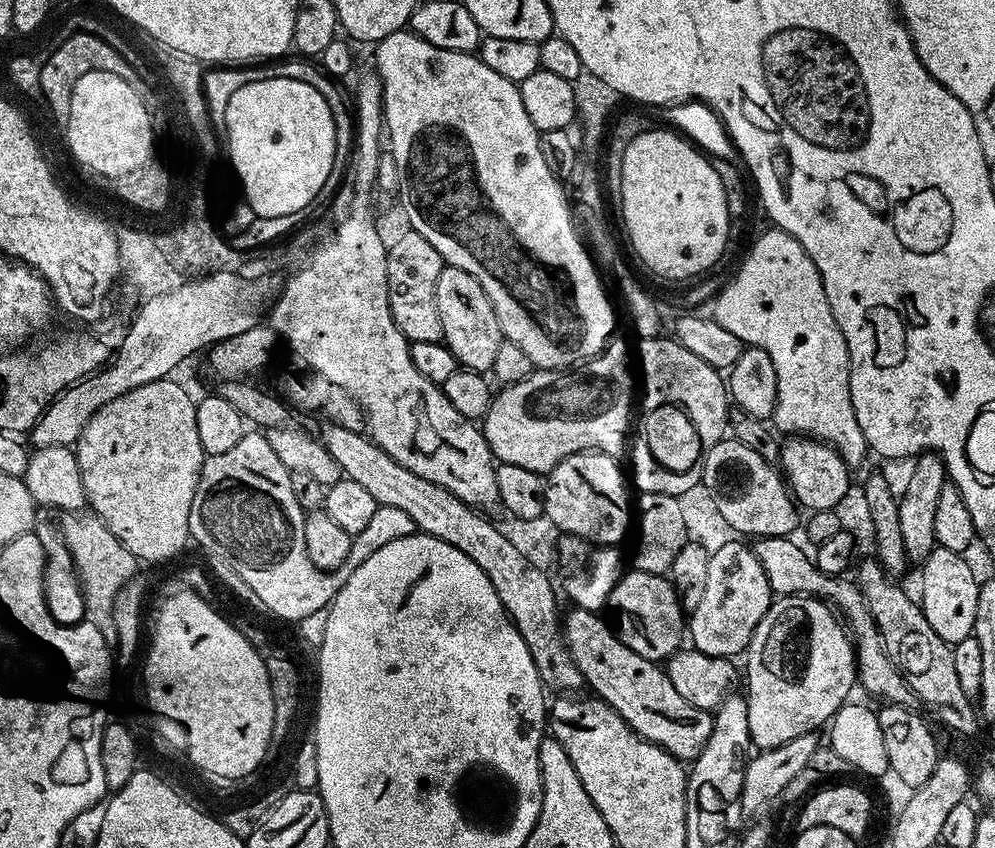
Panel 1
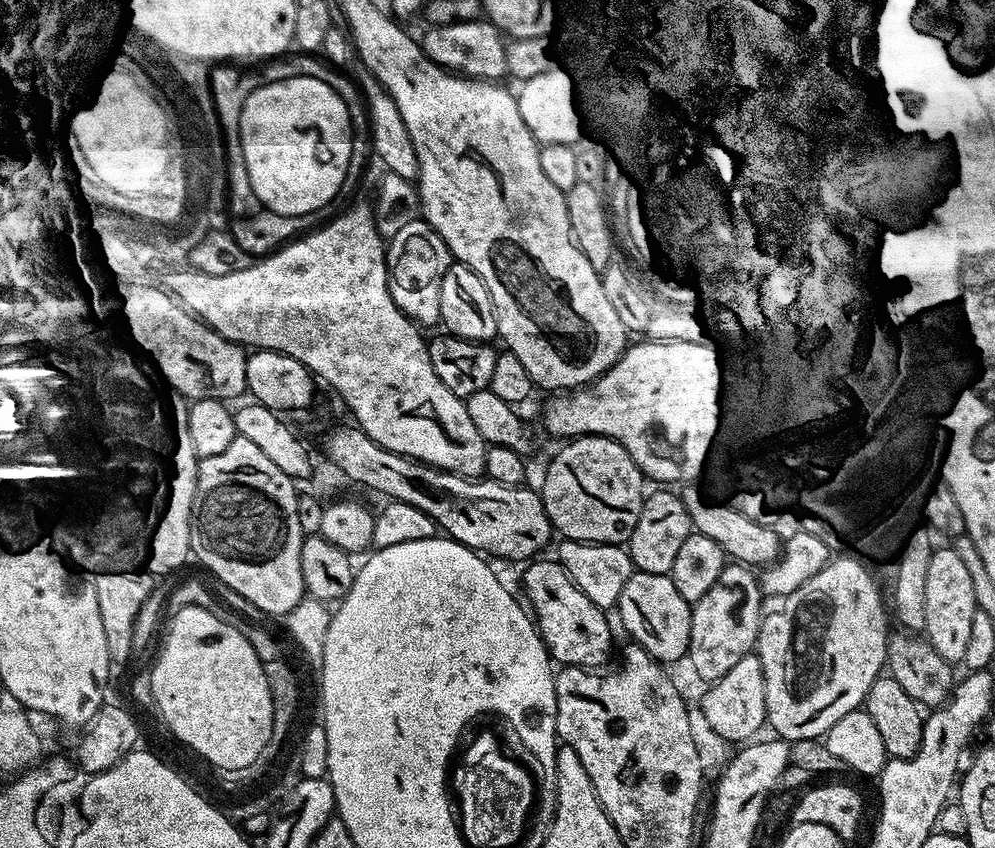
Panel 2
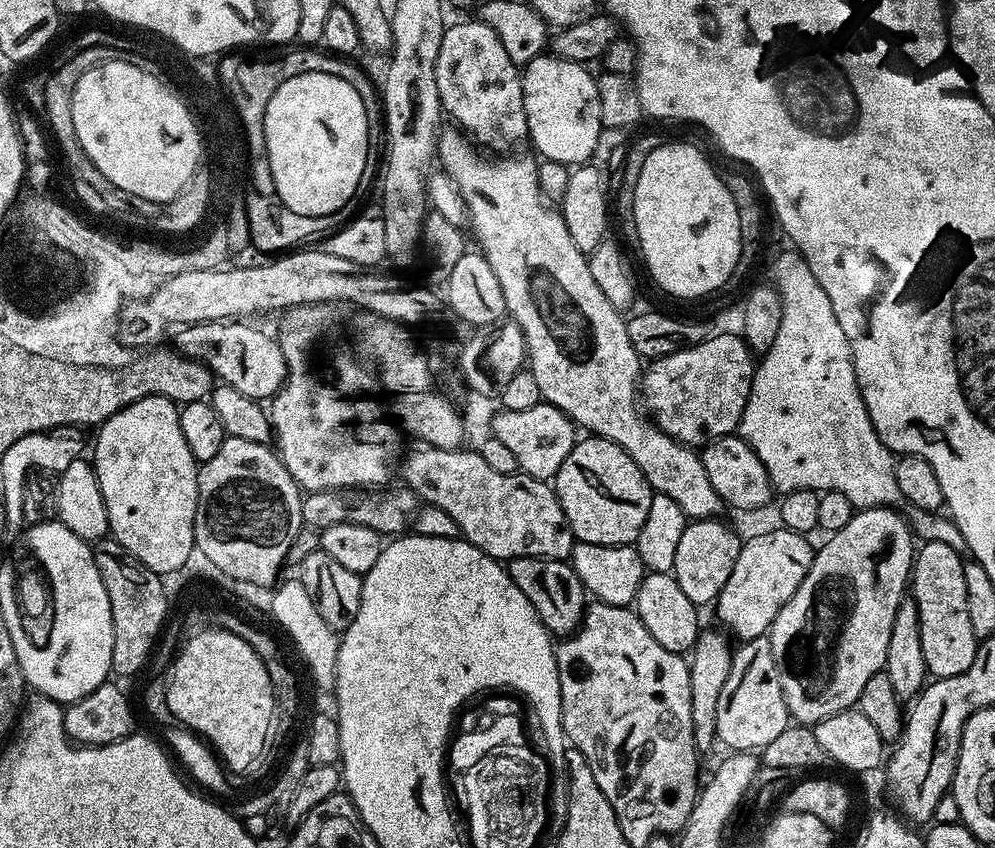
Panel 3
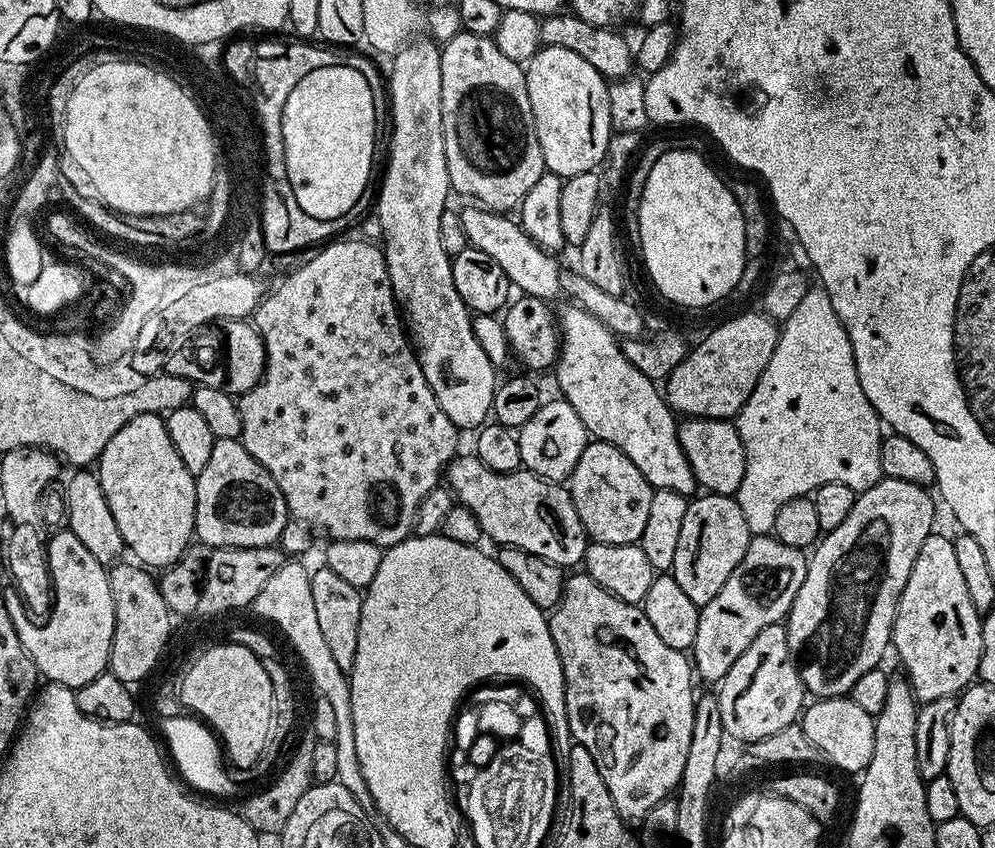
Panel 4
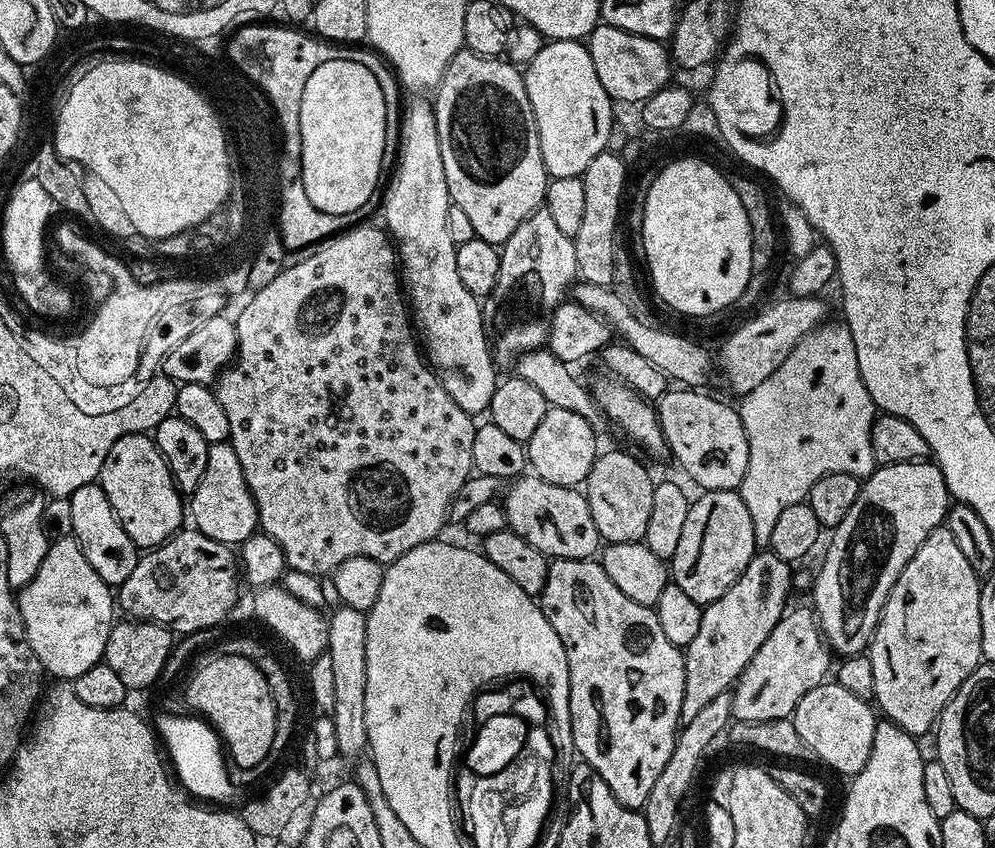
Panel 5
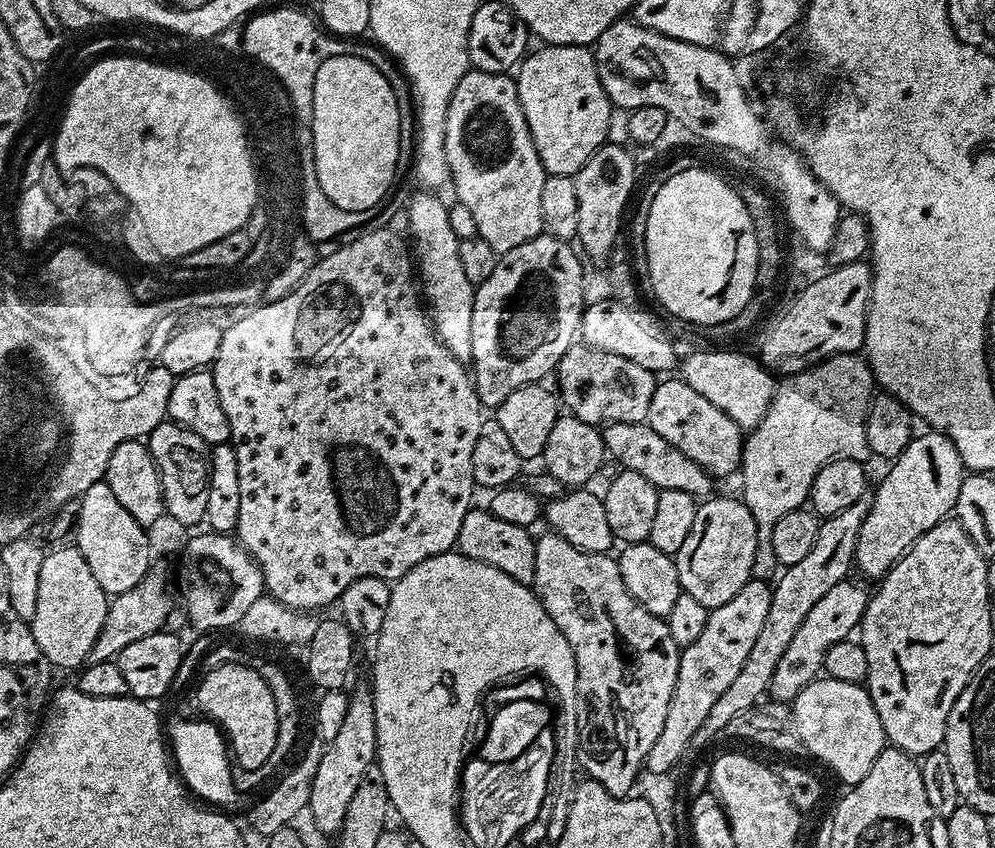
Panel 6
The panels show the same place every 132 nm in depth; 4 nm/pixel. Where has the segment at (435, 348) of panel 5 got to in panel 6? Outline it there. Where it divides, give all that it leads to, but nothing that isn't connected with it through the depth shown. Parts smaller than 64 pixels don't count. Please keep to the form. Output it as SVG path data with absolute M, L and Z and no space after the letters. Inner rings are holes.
M417 191L417 196L412 196L407 201L406 209L409 212L410 236L417 240L416 248L414 244L414 264L418 269L418 284L422 289L423 299L430 309L430 319L432 327L436 329L436 335L440 341L462 362L471 361L472 343L470 342L470 318L472 317L472 307L476 297L474 286L470 278L462 270L462 258L458 258L458 246L460 240L450 230L450 218L448 217L448 204L440 201L436 194L429 194L427 191Z

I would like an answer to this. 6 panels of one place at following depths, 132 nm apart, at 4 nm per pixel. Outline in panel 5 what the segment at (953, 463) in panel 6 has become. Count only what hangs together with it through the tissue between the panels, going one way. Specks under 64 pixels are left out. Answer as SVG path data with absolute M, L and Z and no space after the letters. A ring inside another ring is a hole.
M917 462L915 464L885 464L877 467L871 476L861 483L858 498L854 498L854 506L850 506L850 514L842 518L836 528L831 529L832 541L824 552L824 561L820 564L820 573L815 573L810 589L811 607L820 623L824 639L837 657L861 655L871 645L872 635L880 621L882 610L886 606L886 598L898 582L898 574L918 554L918 546L930 538L935 528L945 523L950 497L946 478L942 470L934 462Z

